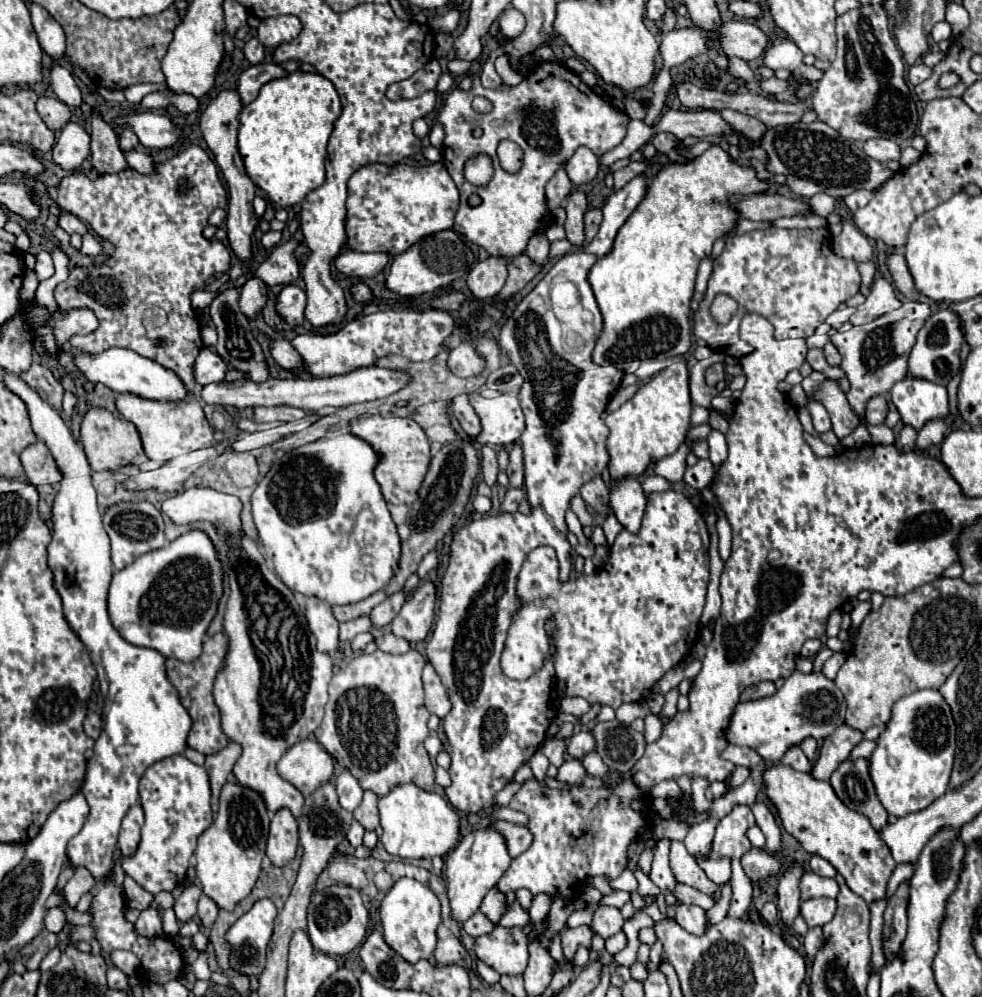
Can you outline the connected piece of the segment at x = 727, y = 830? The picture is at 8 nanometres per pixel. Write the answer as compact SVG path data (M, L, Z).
M735 806L729 816L725 816L719 826L711 848L711 858L741 858L745 850L751 848L747 838L747 828L753 826L753 814L749 814L749 806Z

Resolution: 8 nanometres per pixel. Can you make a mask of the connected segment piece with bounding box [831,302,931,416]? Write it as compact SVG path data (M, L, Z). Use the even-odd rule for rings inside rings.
M905 302L901 308L883 314L863 326L853 326L847 332L835 332L831 336L833 346L841 352L843 370L851 382L851 390L847 392L849 404L853 406L853 410L857 410L859 416L863 416L869 398L877 394L887 394L895 382L905 378L909 352L915 346L917 332L921 330L929 316L931 316L929 304Z

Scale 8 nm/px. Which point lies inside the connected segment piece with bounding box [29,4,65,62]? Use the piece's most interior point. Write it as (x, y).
(50, 34)

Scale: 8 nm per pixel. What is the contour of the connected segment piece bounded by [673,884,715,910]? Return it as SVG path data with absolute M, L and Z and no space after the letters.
M685 884L677 886L677 890L673 890L673 894L677 896L677 900L679 900L681 904L697 904L697 906L701 906L701 908L705 908L705 910L713 908L713 904L715 904L715 900L713 900L711 896L707 896L707 894L703 894L703 892L697 892L695 888L685 886Z

